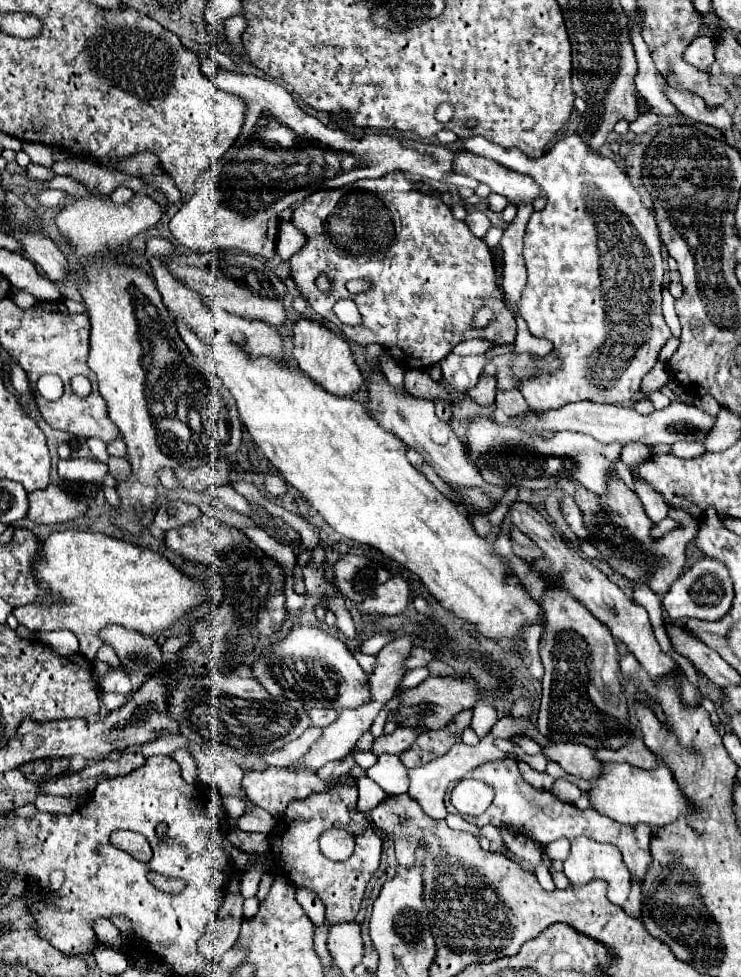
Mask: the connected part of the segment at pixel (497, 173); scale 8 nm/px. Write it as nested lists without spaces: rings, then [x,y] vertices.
[[[467,150],[455,152],[453,172],[471,176],[471,178],[491,186],[493,192],[507,196],[511,200],[511,204],[531,202],[541,194],[541,188],[537,186],[537,182],[533,182],[533,178],[513,172],[491,158],[485,158],[485,156],[467,152]]]

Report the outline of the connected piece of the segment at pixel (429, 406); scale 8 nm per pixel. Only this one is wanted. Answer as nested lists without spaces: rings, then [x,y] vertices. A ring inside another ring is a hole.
[[[375,374],[371,378],[367,390],[369,390],[369,400],[371,400],[371,404],[369,404],[371,416],[377,422],[381,422],[381,426],[385,426],[385,430],[399,436],[407,444],[407,448],[417,450],[425,458],[425,462],[451,488],[481,488],[481,490],[485,490],[485,494],[489,494],[489,498],[493,498],[493,504],[501,504],[501,500],[505,498],[505,488],[493,486],[493,484],[481,480],[481,472],[477,470],[477,466],[469,458],[469,452],[463,446],[463,442],[455,436],[455,432],[451,430],[451,426],[447,422],[441,422],[435,416],[433,402],[395,392],[381,374]]]

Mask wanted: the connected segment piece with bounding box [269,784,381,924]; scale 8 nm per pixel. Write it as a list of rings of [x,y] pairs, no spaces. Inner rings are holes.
[[[357,784],[335,786],[329,792],[312,794],[305,800],[289,804],[287,814],[275,826],[275,836],[271,832],[269,838],[271,854],[283,868],[285,876],[297,888],[307,888],[321,898],[321,902],[327,908],[325,912],[327,924],[355,920],[365,894],[365,886],[379,866],[381,838],[369,826],[365,814],[357,812],[355,804],[357,804]],[[327,828],[343,828],[355,834],[355,852],[347,858],[347,862],[333,862],[321,854],[317,838]]]

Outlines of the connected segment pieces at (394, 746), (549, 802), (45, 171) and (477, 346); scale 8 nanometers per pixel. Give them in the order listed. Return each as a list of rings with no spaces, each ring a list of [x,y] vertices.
[[[401,726],[397,728],[393,734],[381,734],[379,738],[373,740],[373,746],[371,746],[371,752],[375,756],[381,756],[381,754],[395,754],[399,756],[401,752],[405,752],[413,740],[421,734],[423,730],[421,728],[409,728],[409,726]]]
[[[503,758],[503,760],[497,760],[497,762],[487,762],[483,766],[477,766],[471,772],[471,778],[481,780],[481,782],[485,782],[487,786],[491,786],[495,790],[493,804],[481,816],[469,816],[458,813],[450,800],[450,795],[454,788],[453,782],[445,795],[445,807],[448,813],[458,814],[467,822],[477,824],[477,826],[493,824],[497,828],[515,828],[517,832],[529,836],[533,842],[537,842],[541,846],[545,846],[545,844],[549,844],[549,842],[553,842],[557,838],[573,840],[577,836],[585,836],[585,838],[591,838],[595,842],[615,844],[621,850],[623,862],[629,868],[629,872],[633,874],[633,878],[639,884],[645,880],[645,874],[649,872],[649,866],[653,862],[651,860],[653,856],[651,856],[651,850],[649,850],[649,840],[653,838],[653,830],[651,830],[649,824],[629,826],[629,824],[615,822],[609,816],[603,816],[603,814],[599,814],[593,808],[579,810],[575,804],[561,802],[553,792],[537,790],[535,786],[531,786],[523,778],[523,774],[521,774],[521,770],[517,766],[517,760],[513,760],[513,758]]]
[[[29,164],[29,166],[27,166],[27,176],[29,176],[31,180],[45,180],[45,178],[51,178],[53,174],[51,174],[49,168],[43,168],[43,166],[39,166],[39,164]]]
[[[467,340],[467,342],[457,344],[453,348],[453,354],[457,354],[457,356],[469,356],[469,354],[479,356],[479,354],[485,354],[489,348],[491,348],[491,342],[487,342],[487,340]]]

